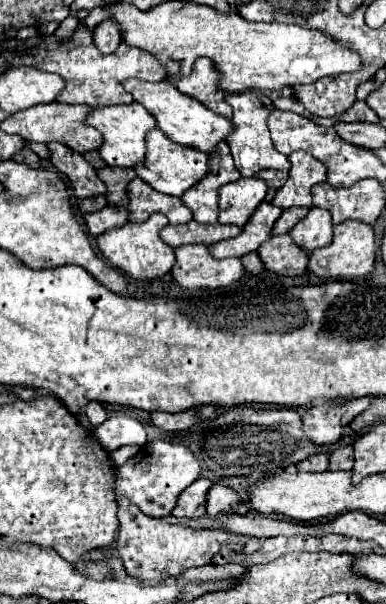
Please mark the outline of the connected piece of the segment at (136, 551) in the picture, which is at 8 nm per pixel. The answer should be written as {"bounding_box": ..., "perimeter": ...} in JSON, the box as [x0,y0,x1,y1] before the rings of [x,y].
{"bounding_box":[117,499,261,581],"perimeter":[[[127,499],[119,501],[119,539],[117,551],[123,559],[125,571],[137,581],[165,581],[169,577],[179,577],[191,567],[201,567],[211,561],[213,555],[227,547],[237,553],[253,553],[261,547],[261,541],[255,537],[231,535],[215,529],[193,529],[183,525],[171,525],[165,519],[147,517]]]}

